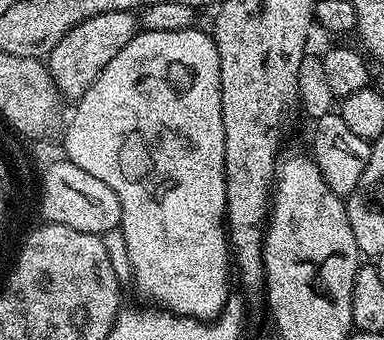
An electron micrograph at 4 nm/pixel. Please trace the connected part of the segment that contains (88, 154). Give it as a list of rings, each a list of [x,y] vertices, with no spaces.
[[[142,30],[95,77],[95,81],[76,100],[73,111],[73,120],[68,120],[64,128],[65,151],[64,154],[79,169],[87,169],[91,177],[99,177],[119,197],[121,206],[121,226],[123,241],[127,241],[127,255],[129,257],[129,270],[131,283],[137,286],[141,295],[146,295],[150,304],[158,308],[173,312],[174,315],[189,315],[192,319],[206,321],[216,319],[225,309],[225,302],[229,300],[229,271],[231,275],[231,246],[227,238],[227,220],[225,217],[225,134],[223,133],[223,105],[221,104],[221,70],[219,69],[219,53],[208,30],[176,31],[175,33],[155,33]]]

